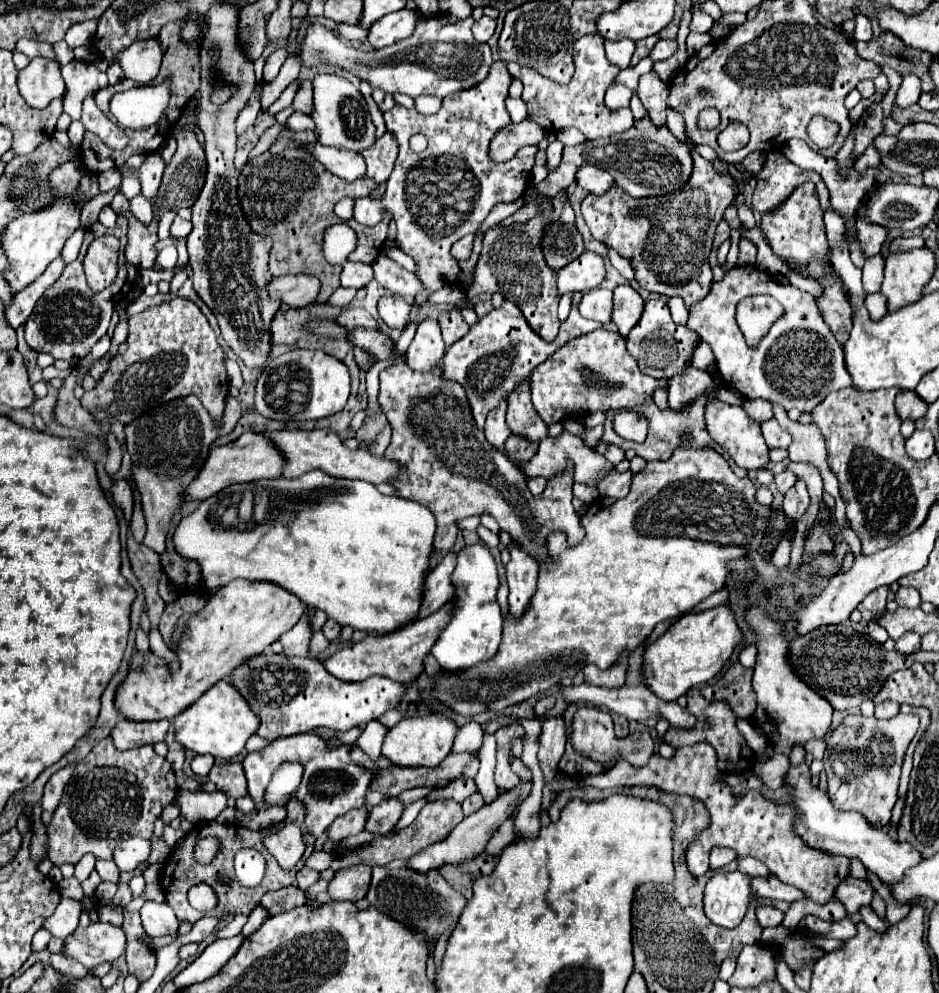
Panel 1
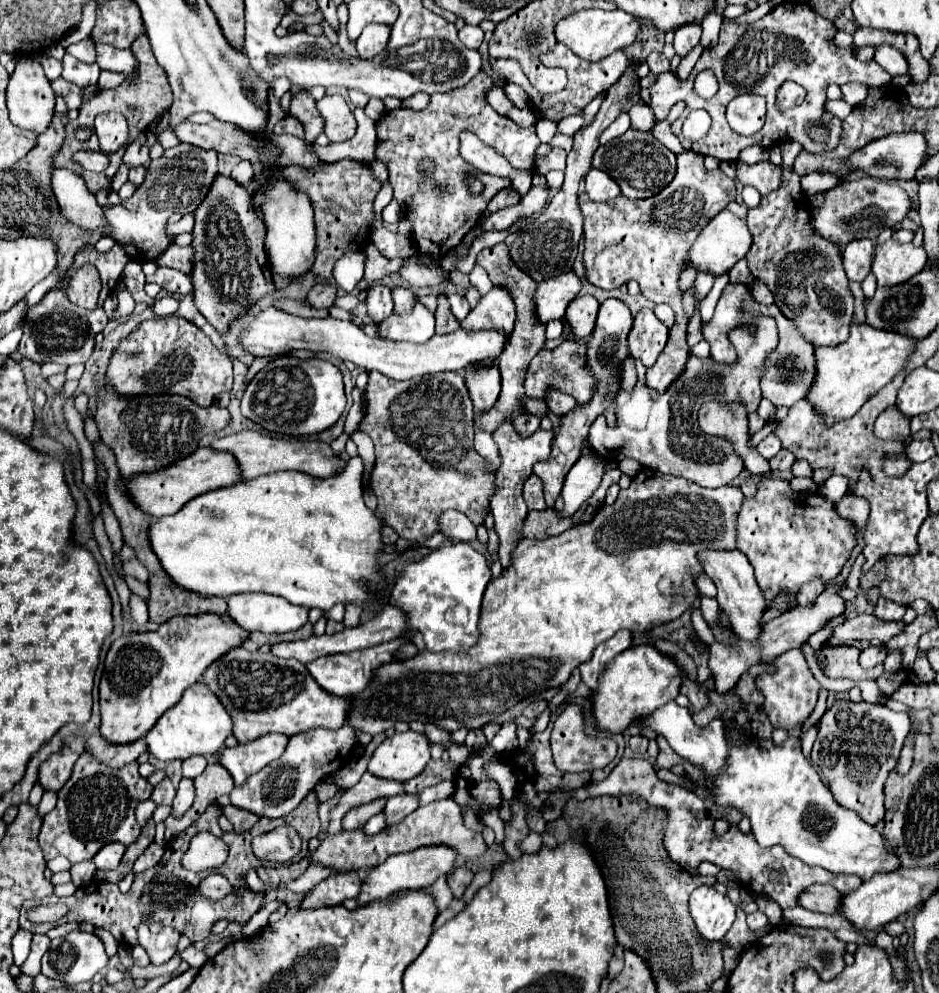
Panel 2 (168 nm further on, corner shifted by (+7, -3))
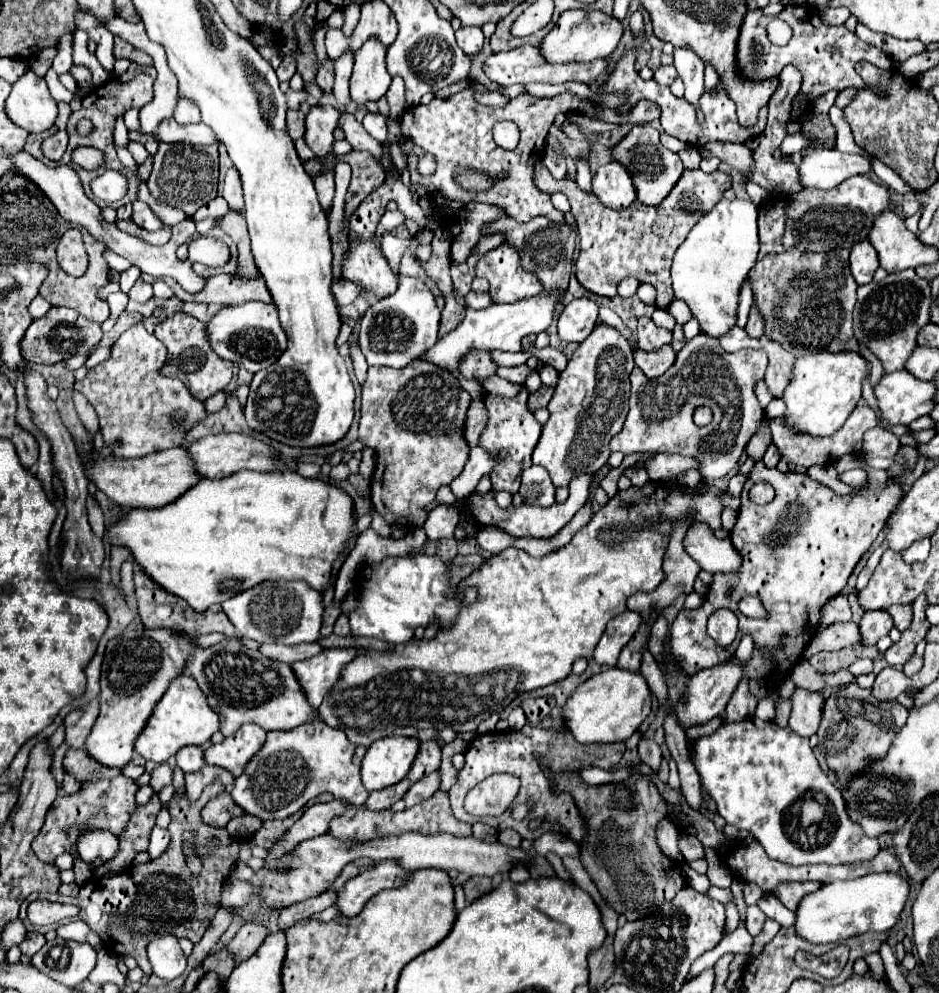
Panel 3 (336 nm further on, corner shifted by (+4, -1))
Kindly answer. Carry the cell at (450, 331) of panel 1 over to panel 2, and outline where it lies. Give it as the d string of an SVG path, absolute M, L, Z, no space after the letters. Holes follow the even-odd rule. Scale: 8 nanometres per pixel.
M439 295L439 305L437 305L437 311L435 311L435 319L437 319L437 333L439 335L447 335L447 333L453 333L453 331L459 329L459 323L455 321L455 317L451 313L445 295Z

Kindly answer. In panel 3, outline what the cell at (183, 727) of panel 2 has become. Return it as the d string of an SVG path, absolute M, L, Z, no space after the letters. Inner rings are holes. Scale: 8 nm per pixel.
M184 671L170 681L166 693L156 703L152 715L146 721L146 727L142 729L142 733L134 743L134 751L148 761L164 763L176 755L178 747L196 745L196 741L200 745L206 745L212 733L218 731L218 727L220 727L218 715L210 711L206 699L202 699L202 691L198 691L198 685L194 683L194 679L190 679L190 675L186 675Z

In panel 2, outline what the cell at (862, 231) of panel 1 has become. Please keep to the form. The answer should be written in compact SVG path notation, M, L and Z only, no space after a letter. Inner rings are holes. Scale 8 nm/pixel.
M871 239L851 241L843 251L845 273L851 281L861 283L871 271L871 261L873 261L873 243L871 243Z

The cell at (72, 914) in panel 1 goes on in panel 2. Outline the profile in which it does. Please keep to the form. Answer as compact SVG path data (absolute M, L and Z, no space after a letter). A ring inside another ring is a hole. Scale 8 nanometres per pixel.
M21 929L15 937L13 937L13 955L15 955L15 965L23 965L25 957L29 955L29 945L31 945L31 939L33 939L33 933L31 931L25 931Z

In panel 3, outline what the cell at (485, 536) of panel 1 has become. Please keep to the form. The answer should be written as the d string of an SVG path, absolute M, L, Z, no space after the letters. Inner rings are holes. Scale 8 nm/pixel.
M440 505L434 511L428 513L424 521L424 531L428 539L442 539L442 537L454 537L454 527L458 525L460 517L456 507L452 505Z

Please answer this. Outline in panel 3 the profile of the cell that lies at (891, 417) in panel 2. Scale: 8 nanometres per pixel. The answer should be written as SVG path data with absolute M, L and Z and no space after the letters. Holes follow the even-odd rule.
M874 427L864 435L864 459L870 457L894 457L900 449L900 441L894 433L882 427Z

